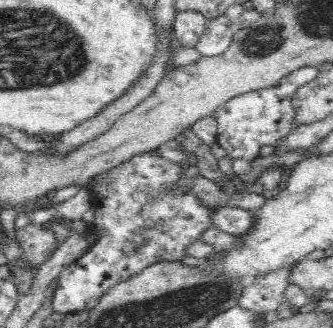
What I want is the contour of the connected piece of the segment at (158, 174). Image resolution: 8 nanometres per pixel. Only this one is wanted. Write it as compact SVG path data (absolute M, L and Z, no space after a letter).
M142 153L124 161L115 169L102 174L93 184L92 204L95 208L93 225L97 233L93 245L78 260L64 267L57 277L56 289L52 295L54 312L82 312L92 310L100 302L104 292L116 286L121 280L132 278L157 262L180 261L188 256L186 248L200 241L202 232L212 227L212 212L216 207L204 205L193 188L183 191L179 188L178 177L181 167L179 163L168 160L156 153Z

